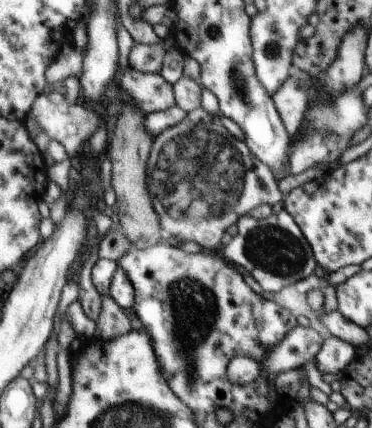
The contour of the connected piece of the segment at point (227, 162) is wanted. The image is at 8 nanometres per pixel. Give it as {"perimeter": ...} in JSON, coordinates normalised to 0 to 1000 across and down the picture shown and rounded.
{"perimeter":[[[505,273],[425,315],[430,320],[414,329],[403,371],[409,418],[398,428],[446,554],[468,551],[495,565],[524,563],[546,586],[581,589],[597,579],[597,558],[605,558],[597,547],[624,544],[645,509],[664,505],[683,484],[704,474],[734,484],[766,465],[728,390],[685,364],[661,332],[629,320],[591,278],[575,280],[559,297],[540,297]]]}

